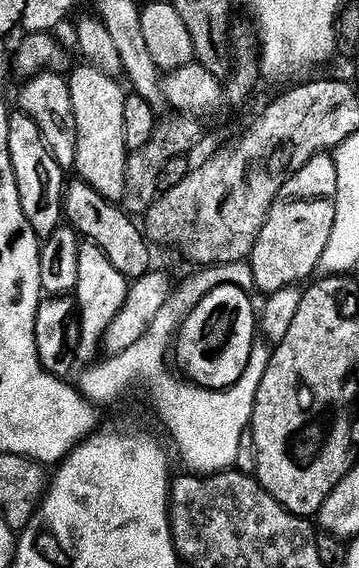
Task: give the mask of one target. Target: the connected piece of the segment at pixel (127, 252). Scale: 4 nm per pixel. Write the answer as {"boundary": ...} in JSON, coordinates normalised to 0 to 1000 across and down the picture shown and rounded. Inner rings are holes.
{"boundary":[[[231,317],[209,319],[187,322],[178,345],[175,382],[187,396],[209,405],[226,421],[284,437],[295,458],[306,458],[306,465],[318,465],[318,472],[329,472],[329,479],[340,479],[345,489],[376,493],[426,481],[421,440],[426,435],[404,407],[382,393],[379,400],[368,393],[376,389],[326,357],[287,349],[273,336],[251,331],[251,324],[240,324]]]}

